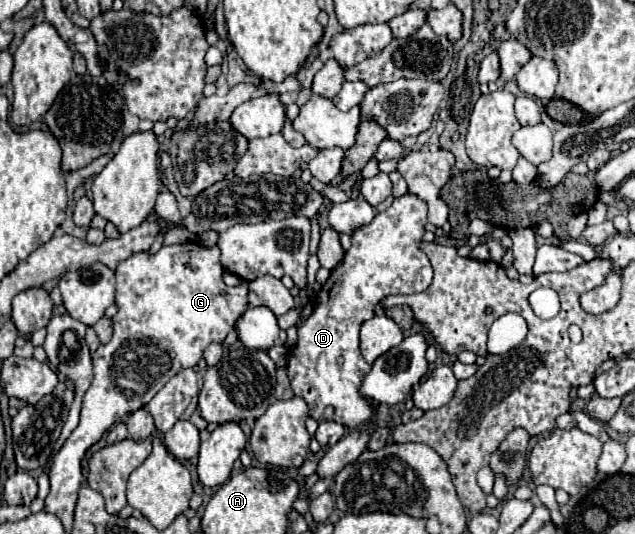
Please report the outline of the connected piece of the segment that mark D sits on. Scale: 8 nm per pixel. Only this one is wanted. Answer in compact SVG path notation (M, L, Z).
M407 193L395 199L389 209L377 213L369 225L359 227L353 233L351 249L345 253L341 263L331 271L327 283L321 287L315 311L299 327L297 347L291 351L287 361L287 375L291 389L295 397L301 397L307 403L309 415L315 421L319 423L335 421L349 429L355 429L359 425L371 423L371 419L375 417L377 403L361 395L361 381L371 371L371 365L361 357L359 351L359 327L365 319L373 317L373 309L383 297L391 293L419 293L429 287L433 279L433 269L427 255L419 249L421 237L425 233L425 223L427 223L427 203L421 197Z

